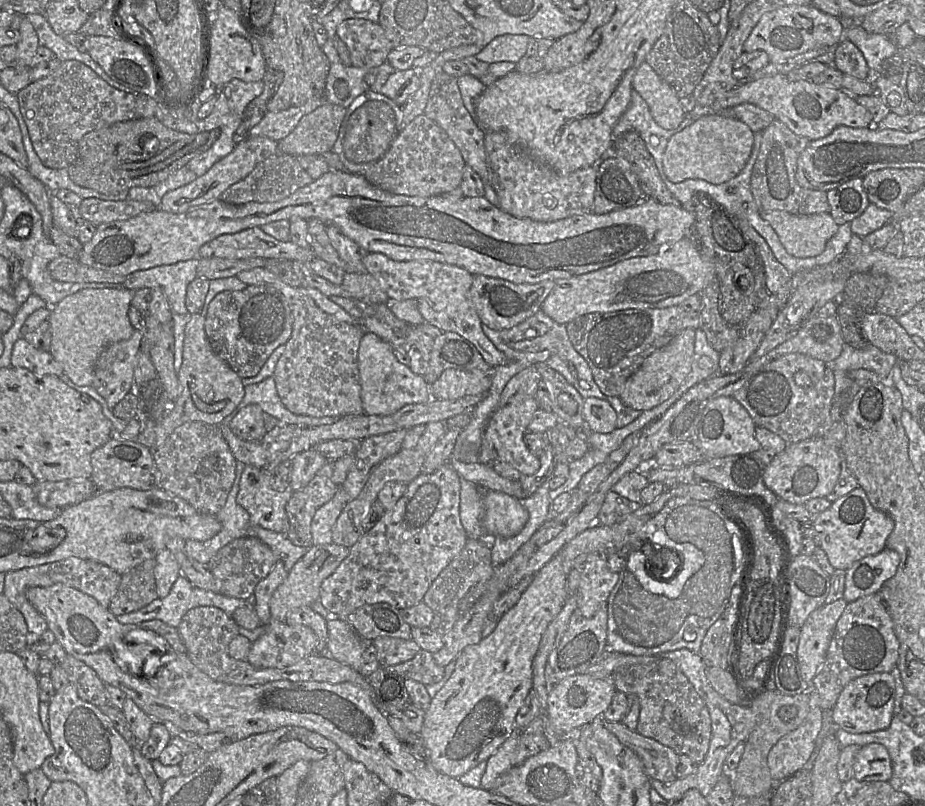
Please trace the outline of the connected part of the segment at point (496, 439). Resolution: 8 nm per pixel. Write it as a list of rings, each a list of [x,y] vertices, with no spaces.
[[[534,397],[514,400],[503,407],[498,407],[488,420],[484,430],[485,437],[492,443],[497,457],[509,463],[523,476],[533,475],[540,469],[539,457],[533,455],[524,442],[527,428],[538,409],[539,407]]]

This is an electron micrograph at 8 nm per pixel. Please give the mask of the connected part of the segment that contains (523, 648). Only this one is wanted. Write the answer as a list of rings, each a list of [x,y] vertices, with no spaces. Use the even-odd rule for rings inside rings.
[[[557,554],[534,575],[516,605],[499,619],[495,630],[479,643],[464,648],[456,657],[450,678],[431,698],[420,732],[425,759],[436,771],[458,779],[479,763],[487,761],[512,734],[516,715],[533,687],[533,660],[543,634],[569,597],[566,580],[561,554]]]

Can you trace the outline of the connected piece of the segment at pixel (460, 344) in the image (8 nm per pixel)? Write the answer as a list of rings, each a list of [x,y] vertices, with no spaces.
[[[443,332],[433,341],[429,366],[424,381],[431,386],[446,369],[479,370],[491,372],[489,366],[476,347],[453,332]]]

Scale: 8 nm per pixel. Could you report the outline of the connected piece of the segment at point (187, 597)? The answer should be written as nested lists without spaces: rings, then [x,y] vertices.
[[[181,574],[164,598],[157,598],[137,611],[116,617],[122,624],[140,624],[158,619],[170,626],[178,627],[183,616],[192,608],[214,606],[232,616],[237,608],[247,604],[247,600],[196,587],[184,574]]]

